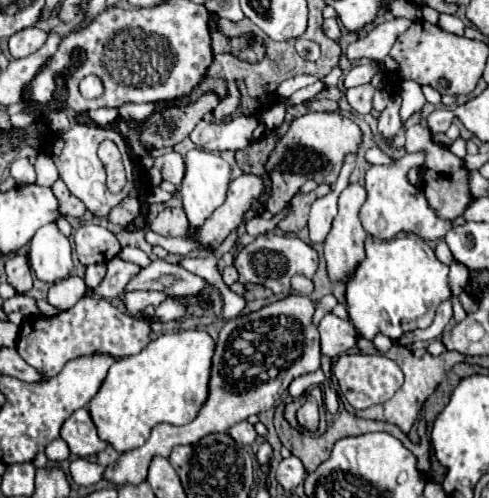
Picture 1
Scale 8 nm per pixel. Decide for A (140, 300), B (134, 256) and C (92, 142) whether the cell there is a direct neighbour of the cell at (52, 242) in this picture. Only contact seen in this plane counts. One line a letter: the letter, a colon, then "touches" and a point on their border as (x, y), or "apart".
A: apart
B: apart
C: apart

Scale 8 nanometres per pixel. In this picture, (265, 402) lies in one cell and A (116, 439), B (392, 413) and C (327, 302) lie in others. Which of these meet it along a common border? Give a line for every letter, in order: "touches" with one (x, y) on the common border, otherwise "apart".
A: touches (184, 423)
B: apart
C: touches (313, 315)

